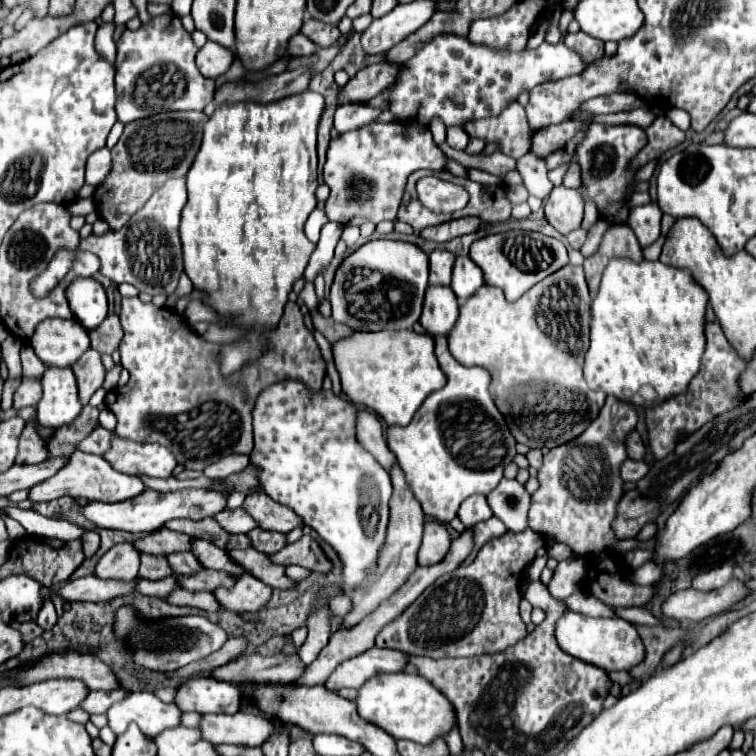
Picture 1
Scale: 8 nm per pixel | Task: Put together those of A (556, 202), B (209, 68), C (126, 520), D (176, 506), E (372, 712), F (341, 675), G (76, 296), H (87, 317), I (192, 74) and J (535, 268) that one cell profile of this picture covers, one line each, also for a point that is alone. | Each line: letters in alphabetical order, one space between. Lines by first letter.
A
B
C D
E
F
G H
I
J

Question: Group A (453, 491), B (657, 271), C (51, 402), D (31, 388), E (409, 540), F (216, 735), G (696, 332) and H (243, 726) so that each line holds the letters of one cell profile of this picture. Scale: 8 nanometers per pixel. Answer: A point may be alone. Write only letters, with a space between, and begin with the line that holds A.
A
B G
C
D
E
F H

